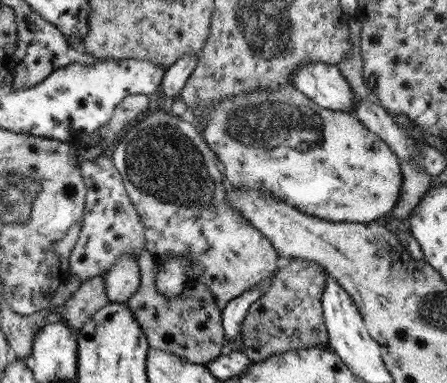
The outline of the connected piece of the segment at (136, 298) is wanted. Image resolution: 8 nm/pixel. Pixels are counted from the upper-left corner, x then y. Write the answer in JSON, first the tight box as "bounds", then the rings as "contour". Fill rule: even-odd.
{"bounds":[127,248,224,365],"contour":[[[146,248],[141,250],[138,259],[140,282],[135,293],[129,297],[127,308],[133,310],[139,322],[147,345],[167,353],[173,353],[189,363],[202,365],[215,359],[224,349],[224,331],[221,323],[222,309],[215,304],[211,290],[205,284],[193,282],[187,285],[179,297],[165,299],[154,289],[155,263]]]}

